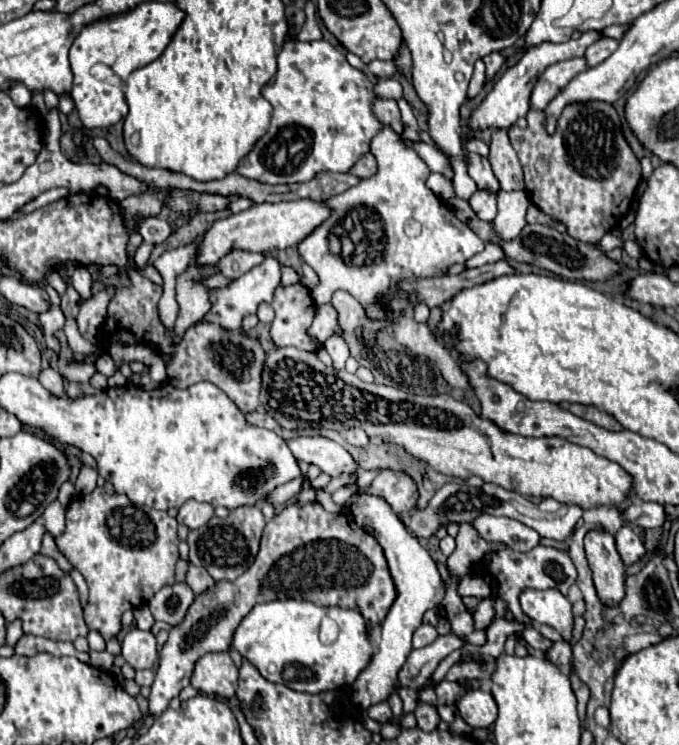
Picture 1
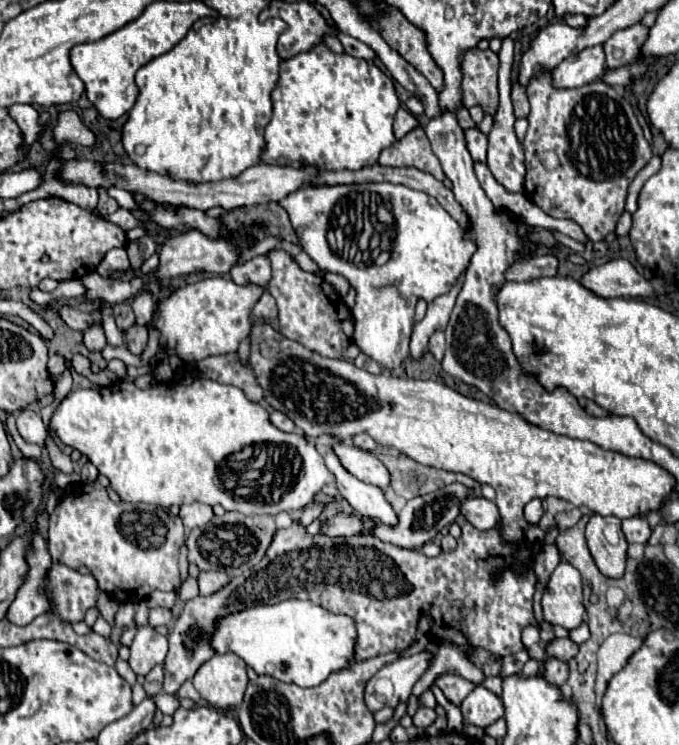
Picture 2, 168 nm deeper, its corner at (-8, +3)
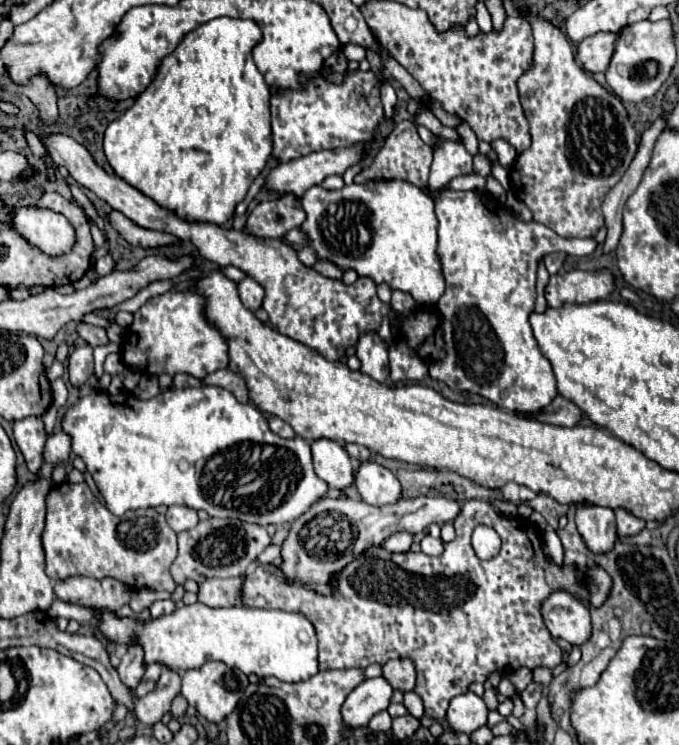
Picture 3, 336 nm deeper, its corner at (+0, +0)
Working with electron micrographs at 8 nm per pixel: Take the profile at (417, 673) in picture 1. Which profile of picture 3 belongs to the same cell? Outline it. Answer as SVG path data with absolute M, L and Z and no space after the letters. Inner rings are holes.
M384 676L366 678L350 692L348 700L344 702L344 708L342 708L344 722L352 724L352 728L368 726L372 716L376 716L378 712L390 706L392 692L394 688Z

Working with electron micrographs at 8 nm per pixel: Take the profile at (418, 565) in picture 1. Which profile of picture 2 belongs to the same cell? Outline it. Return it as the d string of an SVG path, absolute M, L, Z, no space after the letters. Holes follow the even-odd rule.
M328 449L328 453L324 455L324 461L326 461L326 467L336 477L336 487L338 487L340 495L354 507L354 511L358 511L366 517L372 517L384 525L396 525L398 517L378 487L352 477L340 465L340 459L336 457L336 453L332 453L332 449Z

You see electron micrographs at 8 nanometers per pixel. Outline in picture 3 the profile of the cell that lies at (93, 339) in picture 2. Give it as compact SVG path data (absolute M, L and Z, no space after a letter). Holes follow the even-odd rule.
M90 344L72 350L68 358L68 372L72 386L82 386L94 374L94 358Z

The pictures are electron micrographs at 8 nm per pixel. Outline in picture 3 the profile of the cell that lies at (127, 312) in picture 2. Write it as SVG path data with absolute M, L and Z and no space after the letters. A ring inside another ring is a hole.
M80 322L76 326L76 332L82 340L86 340L88 344L92 346L98 346L98 344L108 344L108 336L106 336L106 330L100 328L100 326L92 326L88 322Z

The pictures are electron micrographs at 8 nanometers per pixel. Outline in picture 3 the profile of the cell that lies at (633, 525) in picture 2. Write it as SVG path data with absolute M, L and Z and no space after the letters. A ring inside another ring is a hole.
M622 508L614 510L616 514L616 524L618 524L618 536L626 538L626 536L636 536L644 530L644 520L636 520L636 516L632 516L630 512L624 512Z

